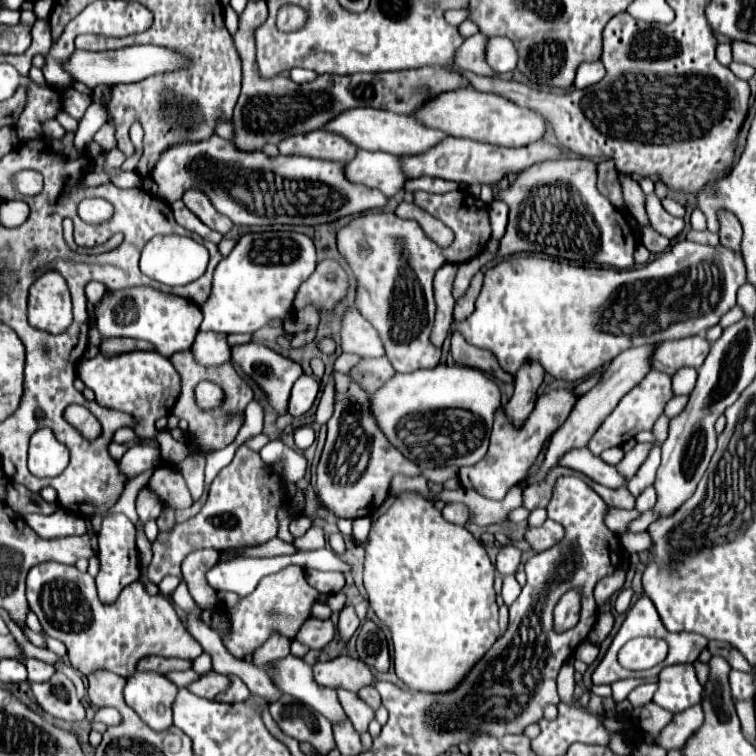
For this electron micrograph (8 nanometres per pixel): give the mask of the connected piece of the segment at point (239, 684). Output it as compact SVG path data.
M229 677L231 685L225 693L219 693L215 700L225 703L243 702L249 697L249 689L243 685L243 681L239 677Z

